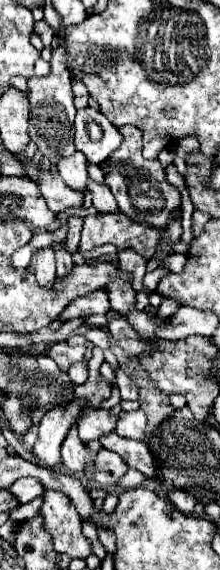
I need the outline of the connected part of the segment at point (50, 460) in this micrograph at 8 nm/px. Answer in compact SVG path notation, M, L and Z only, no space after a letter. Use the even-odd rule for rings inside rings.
M68 402L66 406L58 406L46 412L38 426L38 440L34 444L34 454L42 458L46 466L61 463L60 447L70 426L74 426L76 416L82 410L82 402Z

